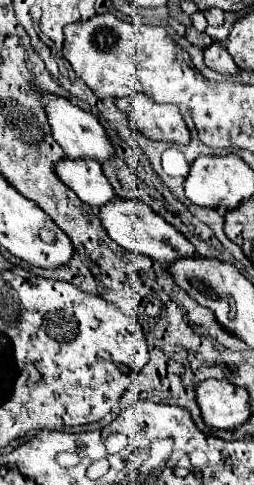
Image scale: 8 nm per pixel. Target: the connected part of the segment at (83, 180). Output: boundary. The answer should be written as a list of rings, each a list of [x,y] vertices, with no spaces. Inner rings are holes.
[[[63,159],[55,165],[57,177],[75,191],[75,195],[93,209],[117,199],[111,183],[105,179],[97,161],[73,161]]]

